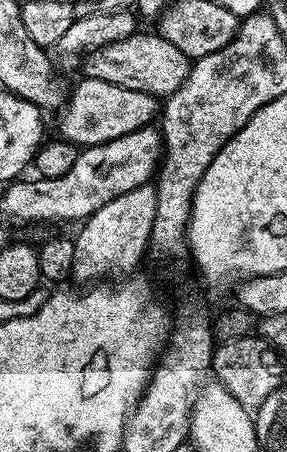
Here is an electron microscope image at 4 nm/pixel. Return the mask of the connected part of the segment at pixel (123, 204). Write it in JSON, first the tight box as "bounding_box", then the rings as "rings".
{"bounding_box":[71,182,157,278],"rings":[[[148,182],[142,184],[137,190],[129,190],[129,194],[121,194],[121,198],[113,198],[113,202],[105,202],[105,206],[101,206],[101,210],[97,210],[87,220],[82,221],[79,233],[73,236],[75,242],[75,249],[73,250],[73,270],[71,271],[72,277],[78,278],[78,276],[99,276],[95,278],[119,278],[122,272],[131,272],[139,263],[143,260],[143,255],[148,255],[149,245],[151,243],[151,231],[153,230],[153,218],[157,218],[157,194],[155,193],[156,185]]]}

